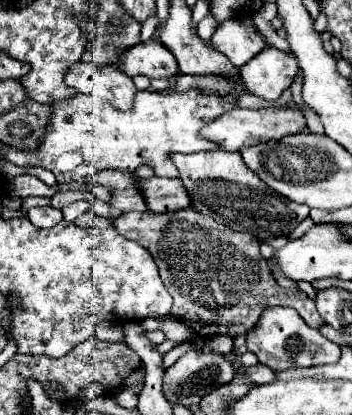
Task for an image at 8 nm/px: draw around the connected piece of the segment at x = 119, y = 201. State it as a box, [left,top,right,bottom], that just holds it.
[87,170,147,212]

